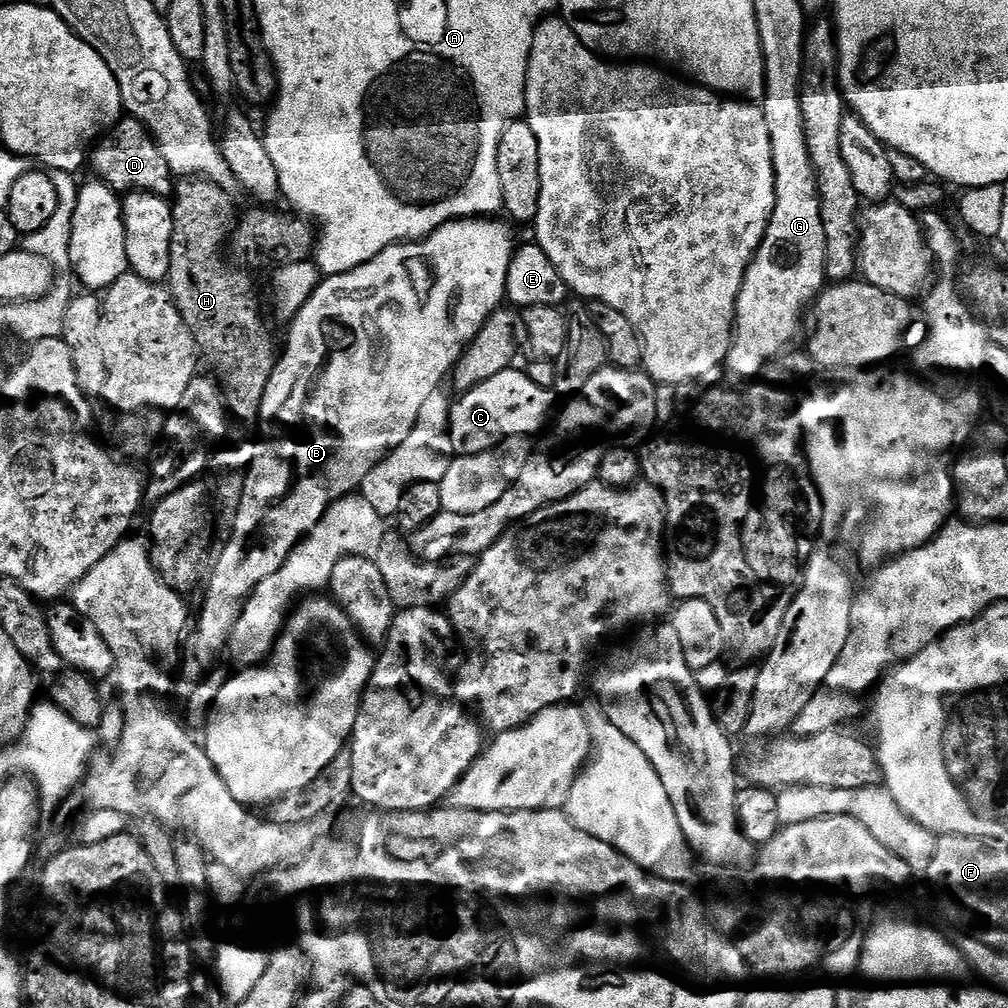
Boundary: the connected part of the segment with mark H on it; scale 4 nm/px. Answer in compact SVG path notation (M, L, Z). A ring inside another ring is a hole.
M202 175L181 179L175 185L170 200L174 234L166 287L194 338L199 355L208 359L215 379L223 387L231 419L255 425L270 374L276 369L278 344L268 333L249 273L226 259L226 245L238 219L232 199L233 193L222 190L222 186Z

